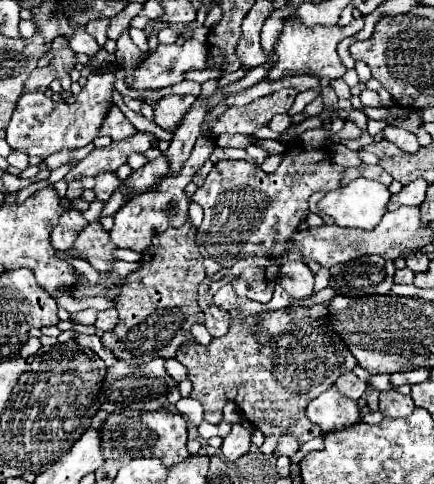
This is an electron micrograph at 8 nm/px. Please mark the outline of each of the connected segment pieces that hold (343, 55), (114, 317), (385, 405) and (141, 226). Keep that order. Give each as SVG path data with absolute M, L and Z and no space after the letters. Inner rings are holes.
M343 39L337 47L338 55L347 70L354 69L355 66L355 60L350 56L348 51L351 44L352 41L350 41L350 39Z
M110 302L110 309L108 311L100 311L98 313L98 319L96 319L95 327L100 329L100 331L110 331L118 324L118 313L115 308L115 303Z
M390 389L390 391L380 393L380 409L382 409L382 415L390 417L390 419L408 417L414 411L414 401L412 401L412 397Z
M200 133L194 145L194 151L190 155L190 159L184 163L182 171L174 177L164 177L158 191L148 191L142 195L136 195L134 199L130 199L126 205L122 205L122 209L118 211L118 215L114 215L114 227L110 231L110 239L122 247L122 249L132 249L132 251L144 251L146 247L150 247L150 241L154 235L166 231L168 227L180 227L182 223L188 221L188 199L184 193L184 187L192 181L194 173L208 161L208 157L212 155L216 147L216 141L212 135Z

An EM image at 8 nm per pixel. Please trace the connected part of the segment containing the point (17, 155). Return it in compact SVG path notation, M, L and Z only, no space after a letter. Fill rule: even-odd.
M12 151L12 153L8 155L6 161L8 161L12 167L20 169L20 171L24 171L24 169L28 167L28 155L22 153L22 151Z

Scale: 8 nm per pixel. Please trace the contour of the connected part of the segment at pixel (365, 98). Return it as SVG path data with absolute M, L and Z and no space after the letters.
M364 89L364 91L360 93L360 101L362 101L366 107L376 107L376 109L384 107L382 101L380 101L380 97L378 97L378 93L374 93L374 91L370 91L370 89Z

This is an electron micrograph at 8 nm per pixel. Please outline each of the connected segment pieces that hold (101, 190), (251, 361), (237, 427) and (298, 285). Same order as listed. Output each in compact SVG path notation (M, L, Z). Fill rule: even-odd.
M102 173L102 175L96 175L96 187L94 187L94 193L96 193L96 199L100 201L108 201L112 197L112 193L120 187L120 179L116 173Z
M326 303L262 311L244 321L234 317L224 337L212 339L206 347L188 341L176 351L176 359L188 369L188 377L194 385L190 397L202 403L208 423L220 425L222 409L228 403L226 389L236 387L236 405L264 437L292 435L300 445L322 435L320 427L314 423L310 423L310 429L304 429L308 423L304 415L308 403L330 389L340 375L357 366L356 357L330 327ZM248 330L261 330L266 337L262 339L264 345L248 335ZM270 347L274 347L274 351L270 351Z
M234 423L232 425L232 429L230 429L230 433L224 437L224 441L222 441L222 447L220 447L220 451L222 451L222 455L228 459L228 461L236 461L238 457L242 457L244 453L248 453L248 449L250 449L250 431L244 427L244 425L240 425L240 423Z
M286 261L280 265L278 281L294 299L304 299L314 293L314 273L302 261Z

